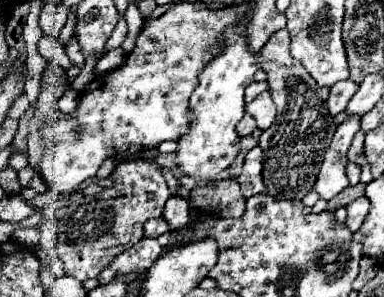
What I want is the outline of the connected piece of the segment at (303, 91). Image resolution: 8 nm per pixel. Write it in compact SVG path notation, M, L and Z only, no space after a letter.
M276 31L270 35L268 43L262 47L260 55L264 57L262 69L268 75L270 95L278 107L274 123L262 131L260 149L264 153L264 187L266 195L274 199L302 199L312 191L316 175L320 171L320 159L332 141L336 131L334 117L328 111L328 87L316 85L316 81L296 63L290 55L290 37L288 31Z

